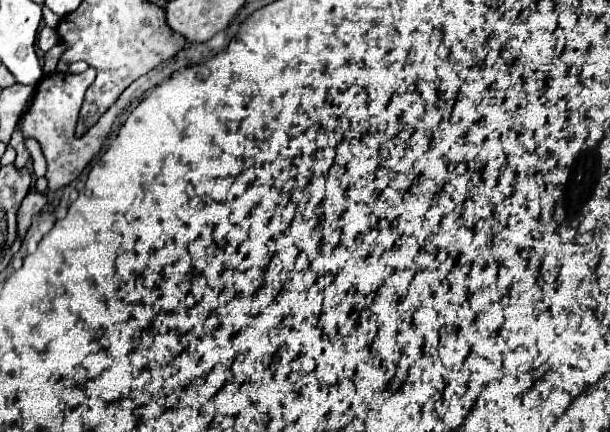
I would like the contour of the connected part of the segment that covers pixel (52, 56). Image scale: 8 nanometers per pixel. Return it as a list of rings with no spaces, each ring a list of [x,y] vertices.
[[[58,43],[58,45],[54,45],[46,55],[44,55],[44,67],[42,67],[42,71],[44,71],[44,75],[42,77],[48,77],[48,75],[52,75],[54,71],[56,71],[56,63],[58,63],[58,59],[60,59],[60,55],[66,51],[66,43]]]

